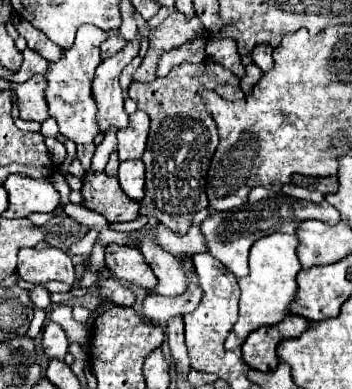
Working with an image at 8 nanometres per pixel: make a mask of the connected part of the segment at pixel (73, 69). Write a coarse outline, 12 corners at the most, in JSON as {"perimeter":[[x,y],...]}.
{"perimeter":[[79,27],[47,71],[49,113],[77,145],[99,133],[91,83],[107,39]]}

